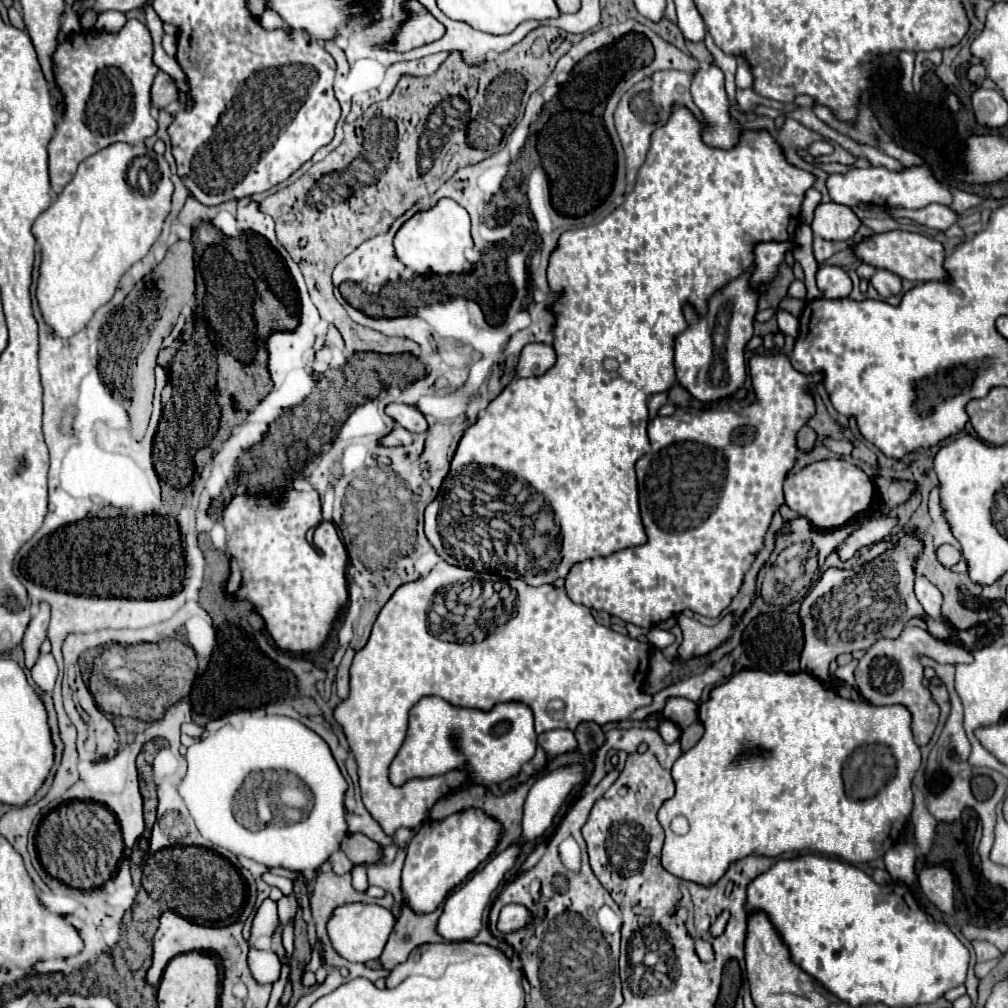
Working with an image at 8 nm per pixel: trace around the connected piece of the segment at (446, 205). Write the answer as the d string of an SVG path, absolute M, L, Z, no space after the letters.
M439 199L435 207L415 213L399 227L395 235L395 253L409 267L403 273L405 282L415 276L410 269L417 275L427 275L427 273L447 275L447 273L469 271L471 263L467 263L467 259L463 257L465 249L469 247L473 247L469 233L469 215L453 199Z

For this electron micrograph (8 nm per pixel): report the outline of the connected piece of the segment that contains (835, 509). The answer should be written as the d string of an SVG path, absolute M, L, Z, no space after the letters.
M845 459L817 461L803 471L789 475L783 483L785 503L799 515L807 517L819 529L835 529L845 525L849 519L871 509L875 499L873 481L855 465Z

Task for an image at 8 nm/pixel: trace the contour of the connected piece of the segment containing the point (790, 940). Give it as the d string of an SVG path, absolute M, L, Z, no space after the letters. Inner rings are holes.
M803 855L777 861L747 887L747 911L765 911L791 951L793 963L823 983L835 997L851 1007L883 1003L887 1007L913 1007L937 1001L947 989L965 983L969 951L945 923L929 921L909 887L877 885L861 869L821 855Z

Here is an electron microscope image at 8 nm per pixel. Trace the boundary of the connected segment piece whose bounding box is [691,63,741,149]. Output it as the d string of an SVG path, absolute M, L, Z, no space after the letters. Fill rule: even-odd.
M709 63L707 67L699 67L693 73L691 95L709 125L703 133L703 141L711 147L729 149L737 143L741 125L729 117L729 99L723 81L725 75L717 65Z

